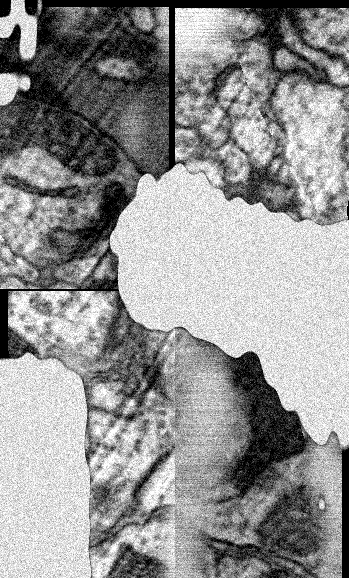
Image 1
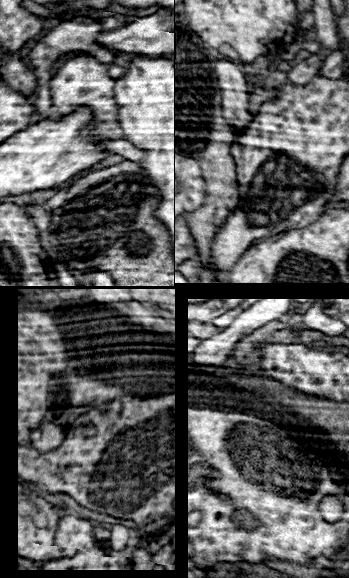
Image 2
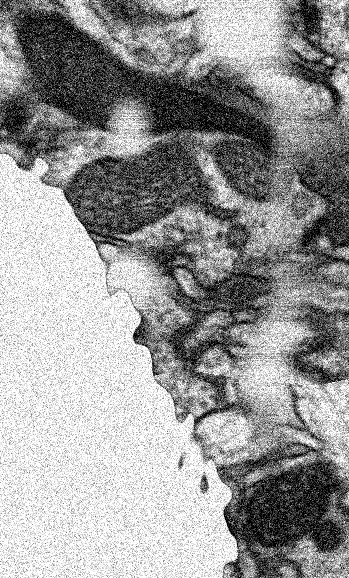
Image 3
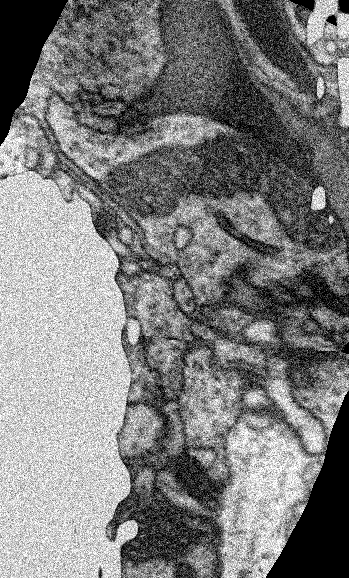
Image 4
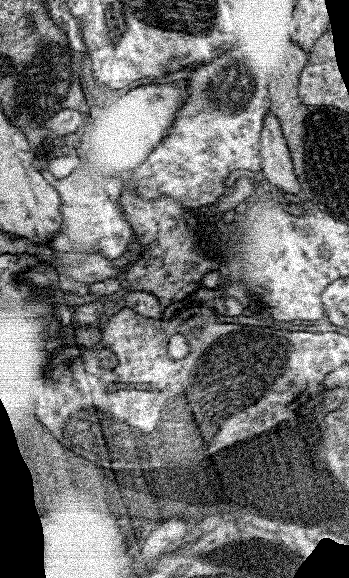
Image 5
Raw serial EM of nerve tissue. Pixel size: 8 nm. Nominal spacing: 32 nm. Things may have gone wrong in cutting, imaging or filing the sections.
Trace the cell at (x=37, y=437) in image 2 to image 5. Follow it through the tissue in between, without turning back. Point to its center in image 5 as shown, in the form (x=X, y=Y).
(x=348, y=375)

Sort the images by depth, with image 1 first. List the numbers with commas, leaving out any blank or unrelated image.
1, 4, 5, 3, 2

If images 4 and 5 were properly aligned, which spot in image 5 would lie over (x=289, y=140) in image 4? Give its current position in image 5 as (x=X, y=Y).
(x=162, y=493)

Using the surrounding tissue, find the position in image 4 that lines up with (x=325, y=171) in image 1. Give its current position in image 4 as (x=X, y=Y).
(x=261, y=532)

